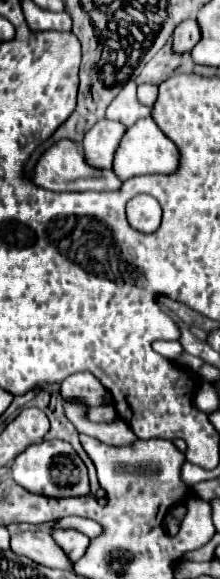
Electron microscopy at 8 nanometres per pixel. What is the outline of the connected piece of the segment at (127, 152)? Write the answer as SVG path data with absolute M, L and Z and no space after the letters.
M141 118L137 120L133 126L127 128L121 144L119 144L119 152L115 154L113 160L113 170L121 180L127 180L129 176L137 176L137 174L173 174L179 168L179 148L175 146L175 142L171 142L155 124L155 120L149 118Z

